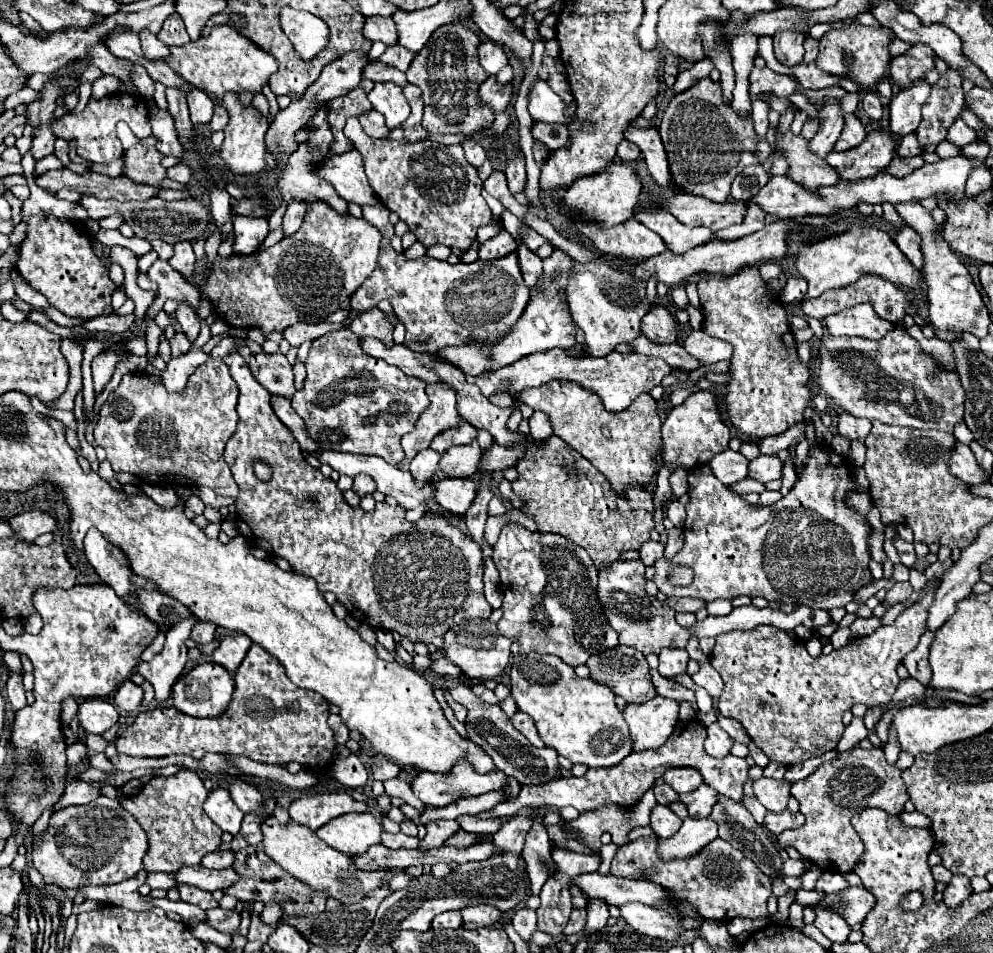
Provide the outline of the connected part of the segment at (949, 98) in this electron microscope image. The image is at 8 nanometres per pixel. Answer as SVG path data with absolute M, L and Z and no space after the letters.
M949 68L939 82L931 86L931 94L923 106L923 120L917 130L921 144L939 144L945 140L949 126L963 110L961 82L963 78L959 72Z

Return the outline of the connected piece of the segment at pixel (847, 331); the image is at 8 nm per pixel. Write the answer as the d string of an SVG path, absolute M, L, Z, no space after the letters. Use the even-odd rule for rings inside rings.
M857 304L827 316L825 324L833 336L861 336L869 340L881 340L889 330L895 330L895 324L879 318L871 304Z

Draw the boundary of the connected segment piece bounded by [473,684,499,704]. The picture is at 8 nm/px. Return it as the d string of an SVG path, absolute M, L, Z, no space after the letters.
M479 684L479 686L473 686L473 694L477 694L483 702L487 702L487 704L499 704L499 700L495 698L495 694L493 694L493 690L489 690L489 688L485 688L483 684Z

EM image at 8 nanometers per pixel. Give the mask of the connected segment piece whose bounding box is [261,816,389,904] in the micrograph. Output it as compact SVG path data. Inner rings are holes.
M269 816L261 824L261 832L263 832L265 854L271 860L275 860L289 874L295 874L295 878L299 878L307 886L311 886L315 890L327 890L329 896L339 900L341 904L361 902L363 894L379 888L385 882L385 876L389 876L389 872L385 872L385 870L363 872L363 870L355 868L355 864L351 862L351 856L339 854L337 850L327 846L321 838L317 838L317 834L313 830L309 830L307 826L301 826L293 820L289 820L287 824L281 824L275 816Z

